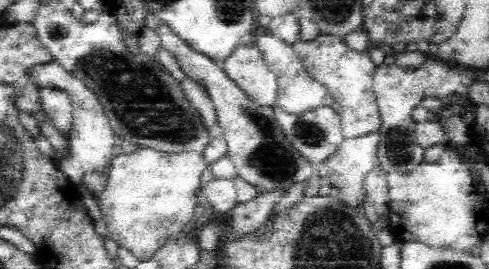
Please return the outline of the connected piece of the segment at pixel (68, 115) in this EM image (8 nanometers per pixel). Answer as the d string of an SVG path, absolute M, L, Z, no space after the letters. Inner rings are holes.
M42 89L40 99L42 99L42 109L46 119L50 119L70 139L70 127L74 117L72 99L60 89Z

